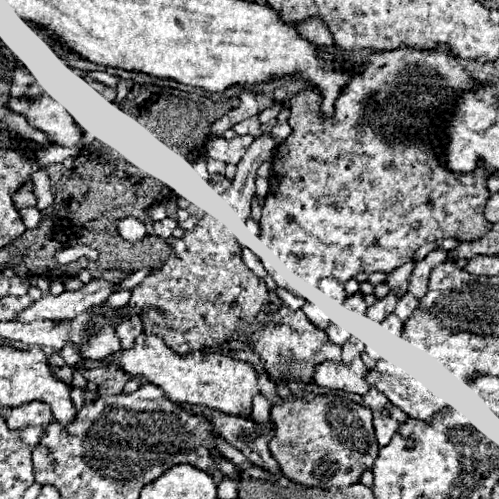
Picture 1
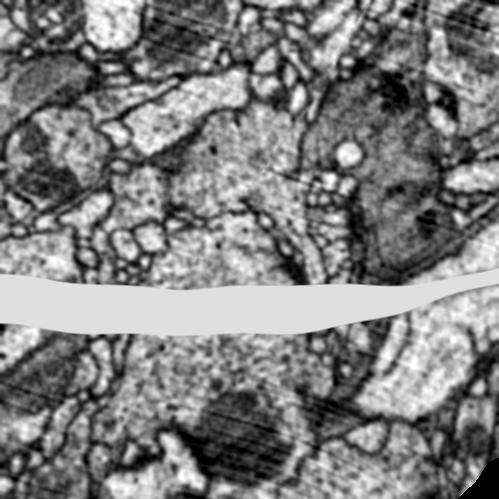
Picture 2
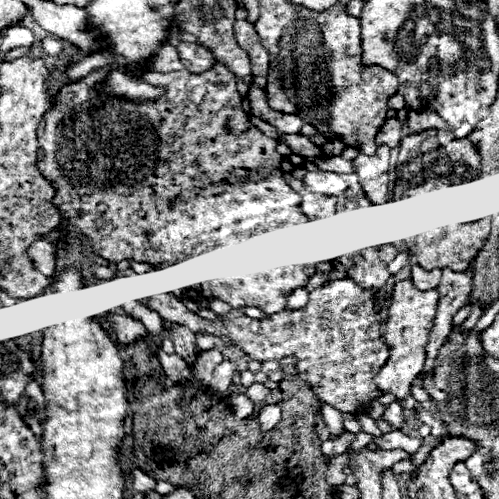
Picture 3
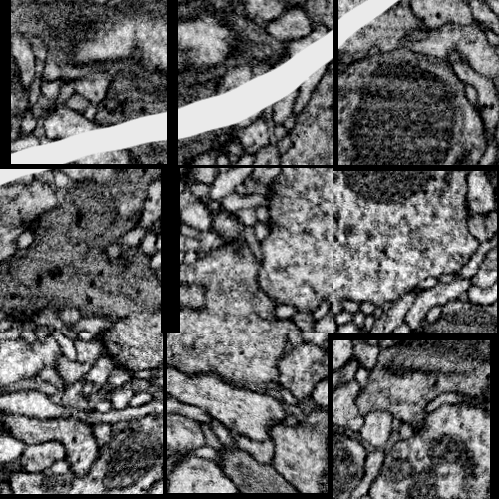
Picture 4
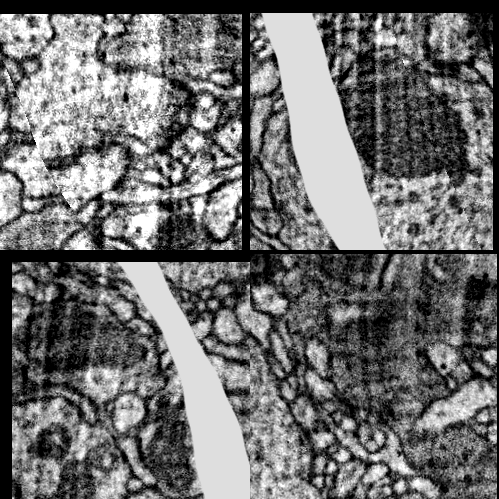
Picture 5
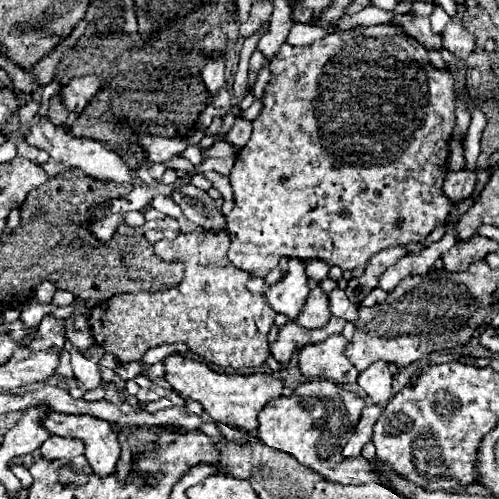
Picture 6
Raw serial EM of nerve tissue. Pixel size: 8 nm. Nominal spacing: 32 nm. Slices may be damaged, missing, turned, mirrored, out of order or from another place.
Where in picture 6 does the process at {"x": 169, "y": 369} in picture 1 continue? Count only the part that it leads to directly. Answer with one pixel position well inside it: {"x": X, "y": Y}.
{"x": 231, "y": 400}

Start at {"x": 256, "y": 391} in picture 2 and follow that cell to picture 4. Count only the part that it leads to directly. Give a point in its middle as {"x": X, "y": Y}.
{"x": 369, "y": 194}

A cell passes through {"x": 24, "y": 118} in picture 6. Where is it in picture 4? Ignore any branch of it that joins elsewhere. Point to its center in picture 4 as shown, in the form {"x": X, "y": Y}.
{"x": 95, "y": 86}

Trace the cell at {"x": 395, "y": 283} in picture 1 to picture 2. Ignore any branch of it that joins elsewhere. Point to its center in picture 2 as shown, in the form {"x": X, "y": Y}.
{"x": 119, "y": 345}

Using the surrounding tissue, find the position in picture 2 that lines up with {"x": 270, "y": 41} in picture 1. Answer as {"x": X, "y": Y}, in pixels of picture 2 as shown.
{"x": 389, "y": 397}

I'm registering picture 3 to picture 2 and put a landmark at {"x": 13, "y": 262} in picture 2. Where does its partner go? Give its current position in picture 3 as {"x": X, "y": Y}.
{"x": 373, "y": 79}

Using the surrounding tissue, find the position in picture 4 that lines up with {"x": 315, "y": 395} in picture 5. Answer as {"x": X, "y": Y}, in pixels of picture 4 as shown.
{"x": 257, "y": 139}

